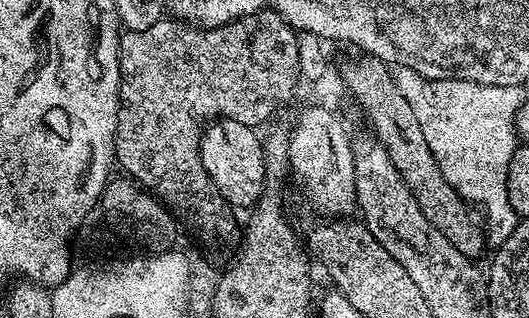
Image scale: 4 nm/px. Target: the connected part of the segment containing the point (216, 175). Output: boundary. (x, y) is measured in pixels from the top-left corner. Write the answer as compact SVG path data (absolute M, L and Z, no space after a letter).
M228 118L210 123L203 131L203 139L199 145L201 164L205 164L205 172L213 180L217 192L221 192L223 199L232 208L254 206L263 191L263 142L255 134L258 133L252 127L237 124L237 120Z

